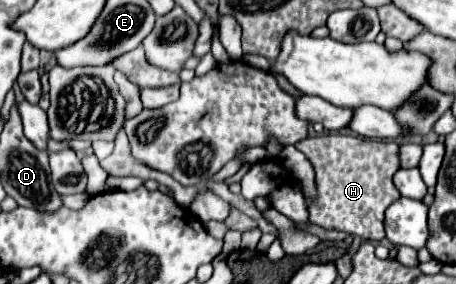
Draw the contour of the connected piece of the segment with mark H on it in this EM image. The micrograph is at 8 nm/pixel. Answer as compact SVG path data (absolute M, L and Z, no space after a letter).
M322 134L316 138L304 138L296 148L304 152L316 172L318 196L314 200L306 198L308 220L322 228L334 228L366 240L382 240L384 212L400 198L400 192L392 182L392 176L400 168L398 144L358 136Z

